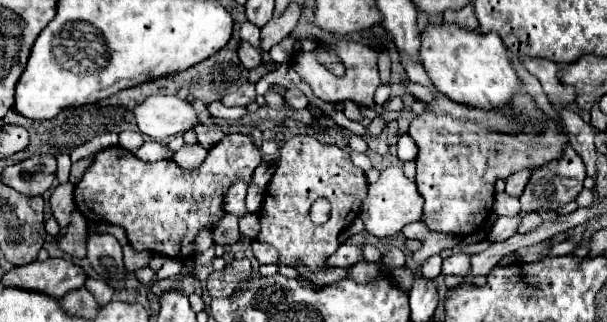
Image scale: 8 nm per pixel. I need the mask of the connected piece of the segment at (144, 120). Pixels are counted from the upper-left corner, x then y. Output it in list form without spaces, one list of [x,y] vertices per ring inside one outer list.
[[[150,96],[134,108],[134,118],[140,132],[152,140],[184,134],[198,122],[194,106],[180,96]]]

